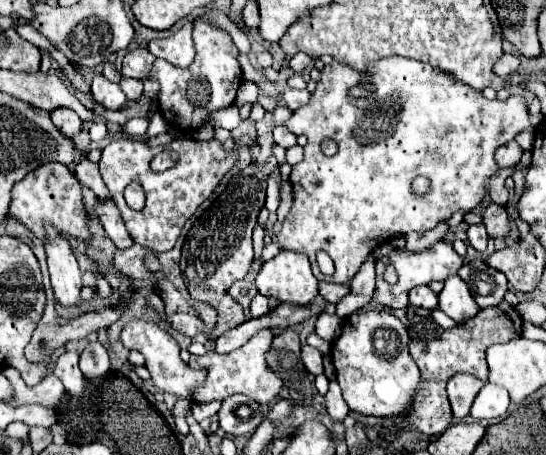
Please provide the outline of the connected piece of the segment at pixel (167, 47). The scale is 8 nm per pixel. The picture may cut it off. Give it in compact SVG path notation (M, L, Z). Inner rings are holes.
M187 22L181 30L177 30L169 38L163 38L163 40L155 38L155 40L151 40L147 50L153 56L171 62L177 68L187 68L193 62L193 58L195 58L191 30L193 30L193 24Z

